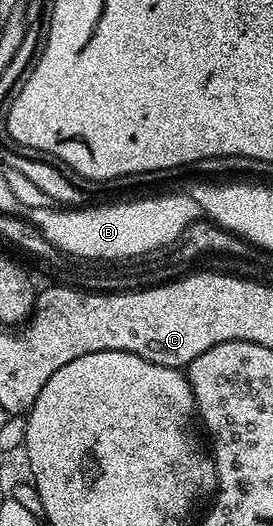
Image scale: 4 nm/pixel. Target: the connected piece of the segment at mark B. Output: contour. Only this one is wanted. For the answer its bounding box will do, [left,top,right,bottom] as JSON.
[22,192,202,254]

